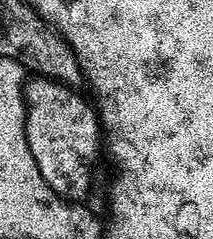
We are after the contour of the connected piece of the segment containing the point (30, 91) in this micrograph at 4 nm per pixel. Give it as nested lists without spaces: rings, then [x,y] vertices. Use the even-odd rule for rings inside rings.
[[[33,75],[24,85],[24,129],[30,154],[34,154],[34,162],[38,162],[46,182],[56,192],[80,198],[88,188],[92,163],[102,152],[102,129],[89,97],[79,96],[72,88],[75,87],[51,76]]]

